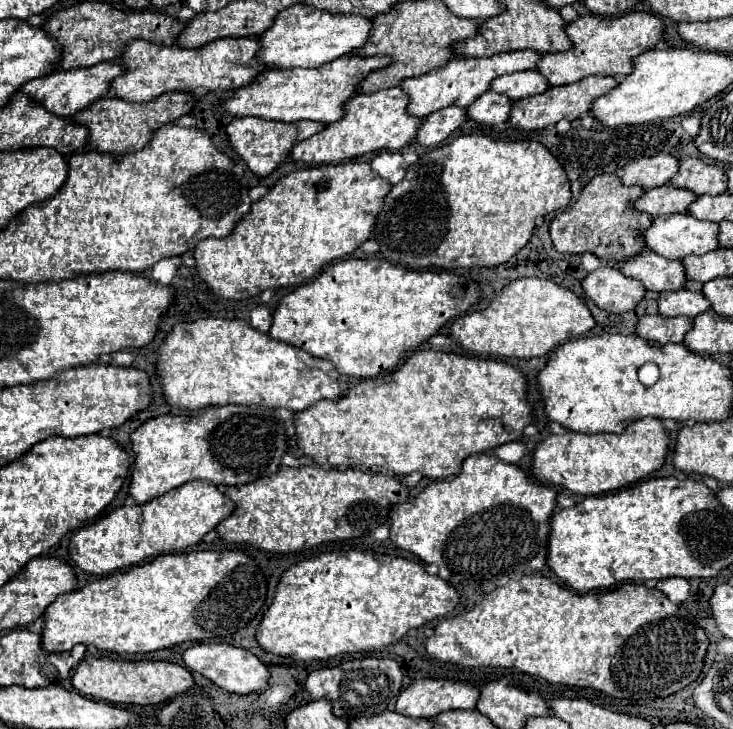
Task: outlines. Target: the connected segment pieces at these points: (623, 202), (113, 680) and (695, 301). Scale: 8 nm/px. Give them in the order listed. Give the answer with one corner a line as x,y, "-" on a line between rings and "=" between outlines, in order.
613,174
595,176
579,194
579,198
563,212
559,212
551,224
551,240
557,252
563,254
583,254
591,252
599,258
609,258
613,262
621,262
633,254
645,250
643,240
639,240
641,232
651,226
653,216
645,212
637,212
633,202
643,194
639,186
623,186
621,180
=
83,658
71,678
75,690
93,700
105,700
111,704
161,704
177,694
183,694
195,686
193,674
173,662
127,662
105,658
=
671,290
671,292
661,292
659,294
659,314
661,316
697,316
707,312
709,300
701,296
701,292
691,292
691,290

